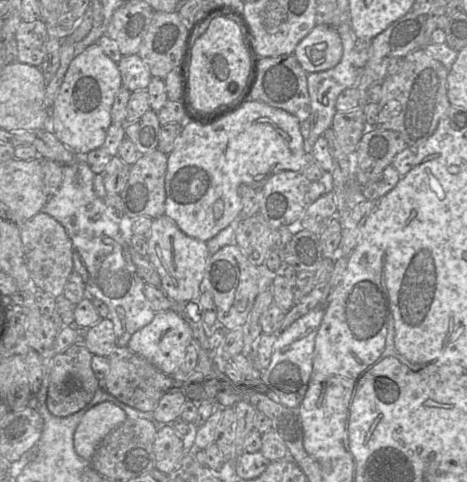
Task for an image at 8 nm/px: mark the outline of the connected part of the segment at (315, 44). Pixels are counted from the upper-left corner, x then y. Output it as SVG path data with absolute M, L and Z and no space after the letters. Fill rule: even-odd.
M317 24L297 45L293 54L309 74L335 67L343 56L343 46L337 30Z

